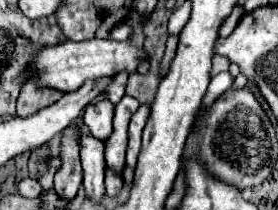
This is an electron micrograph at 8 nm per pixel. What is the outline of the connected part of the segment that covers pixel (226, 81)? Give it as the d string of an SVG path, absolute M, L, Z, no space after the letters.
M221 72L221 74L213 76L213 78L211 78L211 84L209 84L209 90L207 90L205 98L203 98L203 106L201 106L201 108L207 108L219 94L223 94L225 90L229 90L231 86L233 86L233 76L231 76L231 72Z

